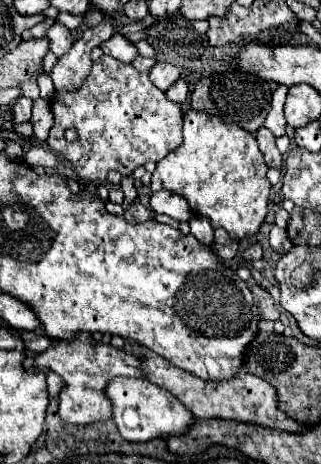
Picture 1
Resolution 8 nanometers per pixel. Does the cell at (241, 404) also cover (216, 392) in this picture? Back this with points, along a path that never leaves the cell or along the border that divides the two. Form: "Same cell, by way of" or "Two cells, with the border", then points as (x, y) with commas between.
Same cell, by way of (227, 402)

